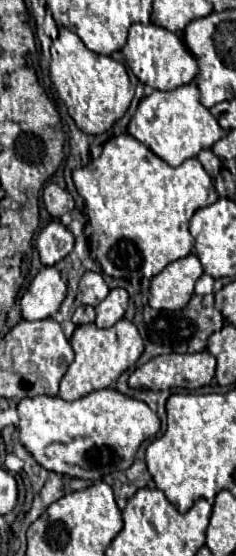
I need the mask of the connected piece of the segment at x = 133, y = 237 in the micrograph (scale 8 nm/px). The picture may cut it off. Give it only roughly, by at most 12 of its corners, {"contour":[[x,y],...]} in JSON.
{"contour":[[131,134],[73,170],[111,278],[189,256],[219,198],[197,158],[173,168]]}

